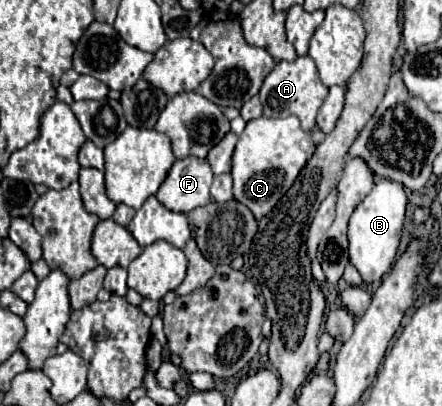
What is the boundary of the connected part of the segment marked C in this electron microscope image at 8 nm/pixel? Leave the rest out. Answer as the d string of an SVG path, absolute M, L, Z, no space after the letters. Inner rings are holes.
M255 118L249 120L239 142L233 152L233 196L241 204L245 204L257 220L273 210L273 206L285 196L291 188L293 180L305 166L305 162L313 156L315 144L311 134L305 132L299 124L299 118Z

